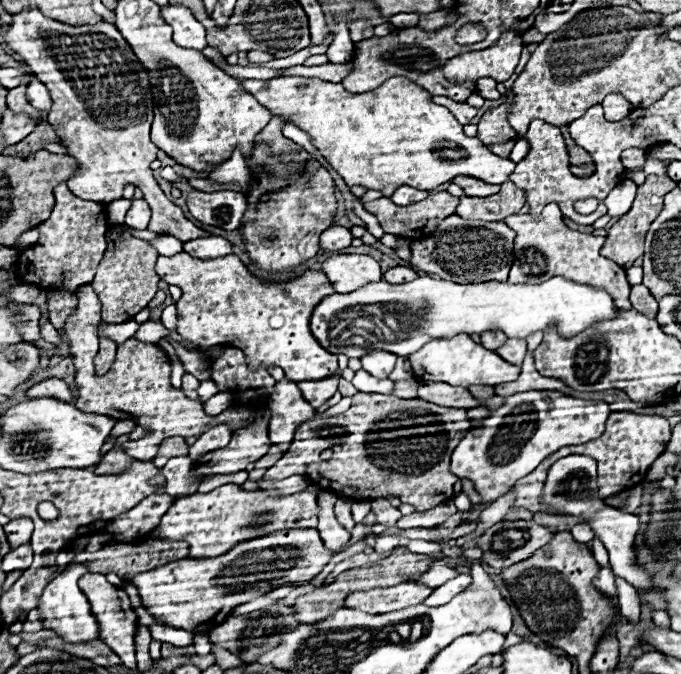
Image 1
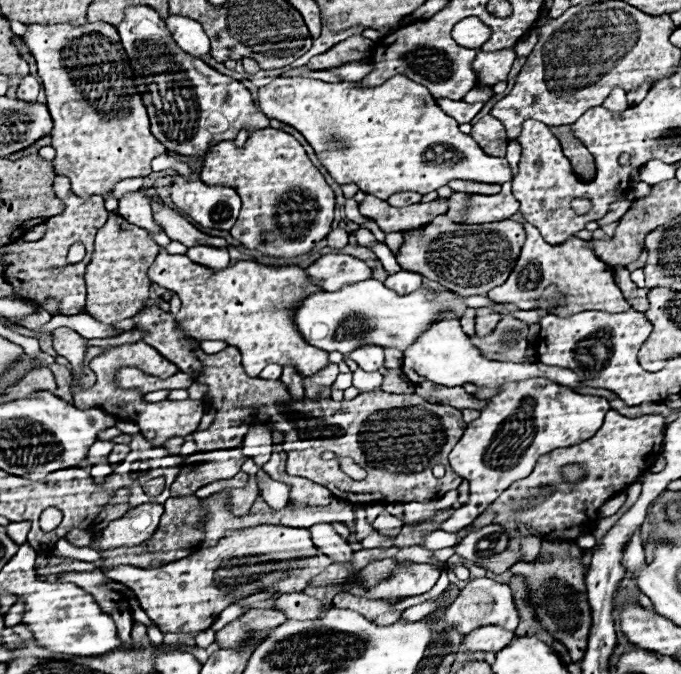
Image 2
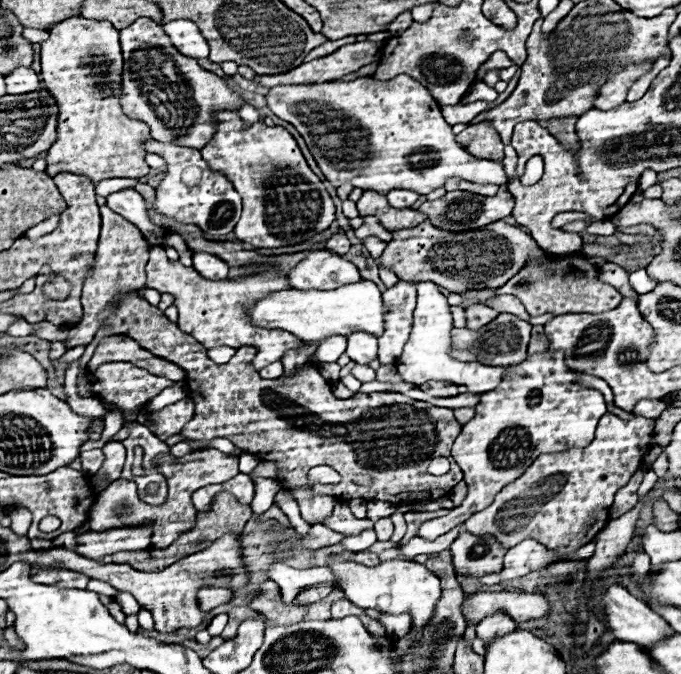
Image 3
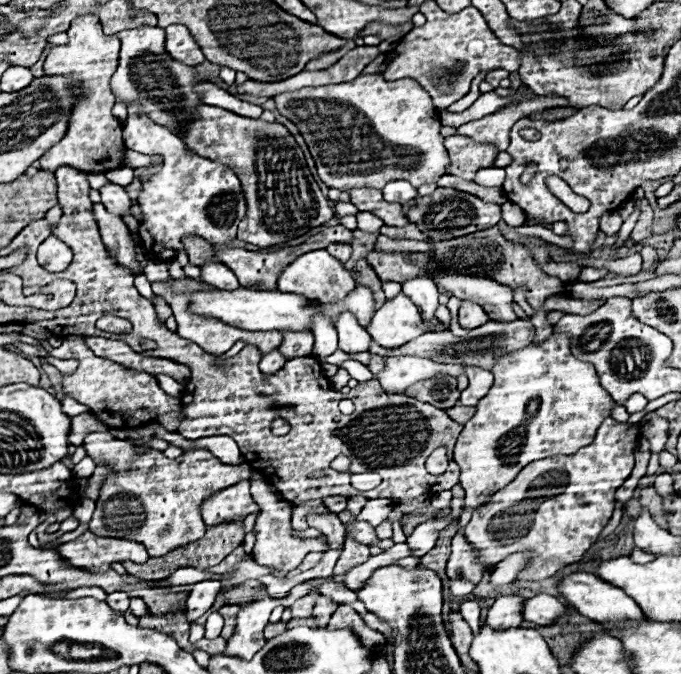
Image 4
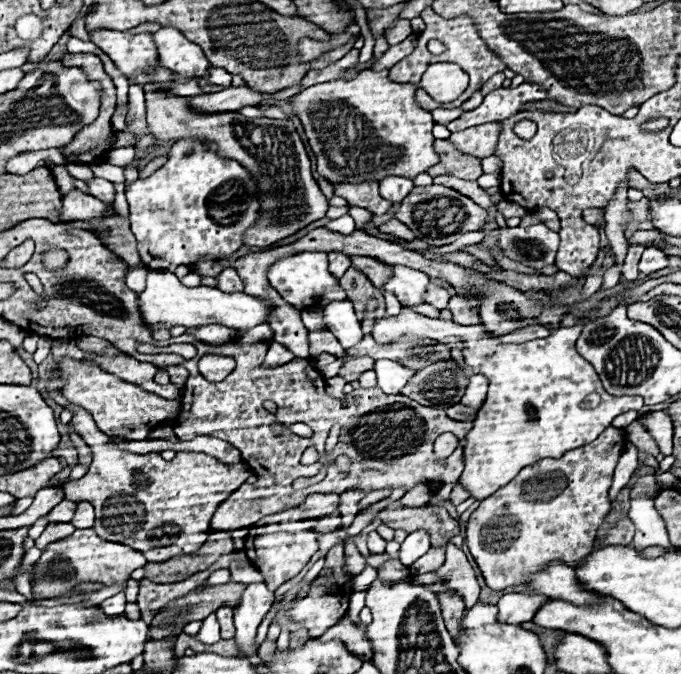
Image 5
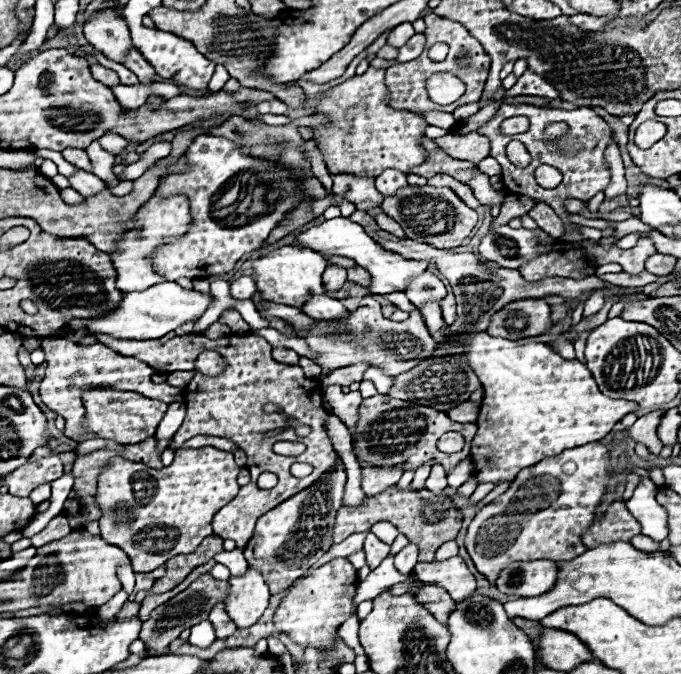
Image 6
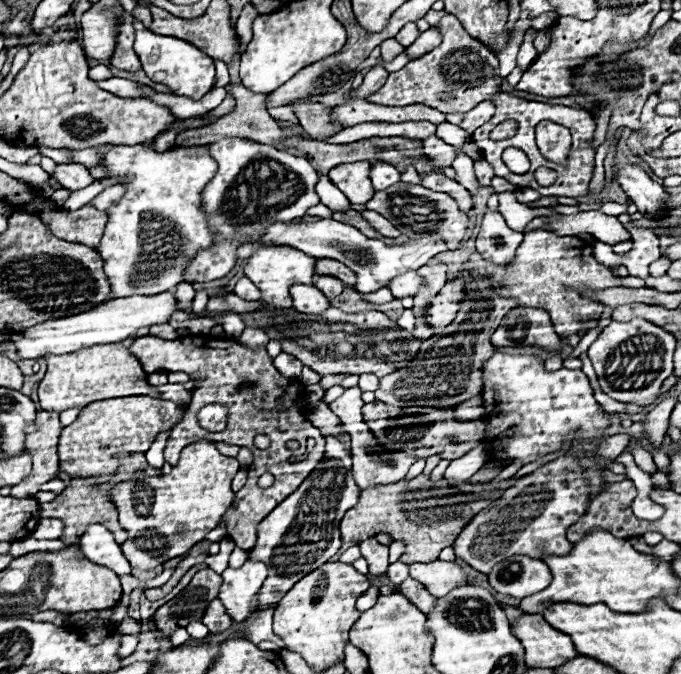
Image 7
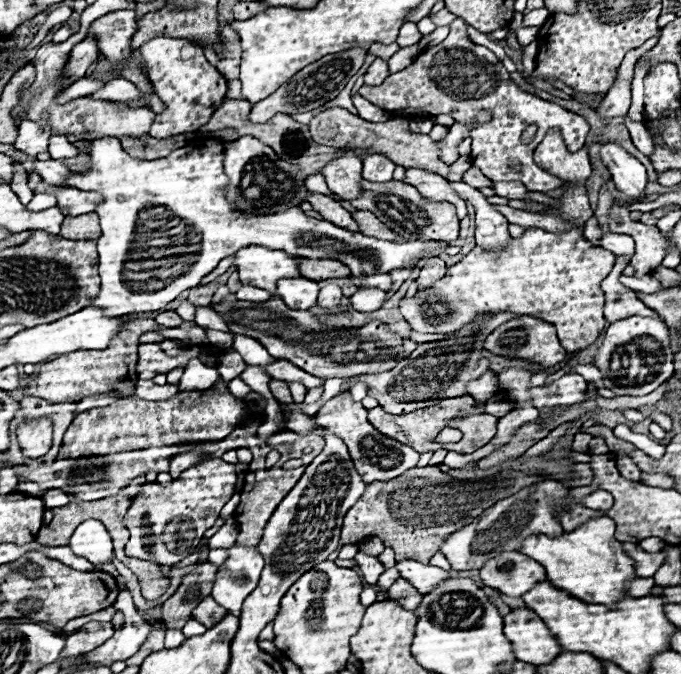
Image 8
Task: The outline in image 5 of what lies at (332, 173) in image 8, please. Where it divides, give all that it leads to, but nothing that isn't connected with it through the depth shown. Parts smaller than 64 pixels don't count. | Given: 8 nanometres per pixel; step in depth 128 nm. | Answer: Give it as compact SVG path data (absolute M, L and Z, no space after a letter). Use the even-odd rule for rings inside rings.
M360 182L360 184L334 184L334 194L348 200L350 206L360 206L372 214L384 214L392 208L392 202L384 200L378 194L378 182Z

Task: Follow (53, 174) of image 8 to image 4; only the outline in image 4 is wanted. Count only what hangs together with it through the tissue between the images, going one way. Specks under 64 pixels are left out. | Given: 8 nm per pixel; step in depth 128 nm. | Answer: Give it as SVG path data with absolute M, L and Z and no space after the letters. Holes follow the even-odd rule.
M116 184L102 186L100 196L102 196L102 204L114 214L122 214L122 212L130 210L130 206L132 206L126 190L122 186L116 186Z

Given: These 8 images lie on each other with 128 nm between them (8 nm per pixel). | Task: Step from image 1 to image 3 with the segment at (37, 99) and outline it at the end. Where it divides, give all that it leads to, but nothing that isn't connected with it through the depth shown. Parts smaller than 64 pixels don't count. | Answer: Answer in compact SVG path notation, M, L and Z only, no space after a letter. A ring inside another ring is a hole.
M16 68L6 74L6 92L8 94L24 94L28 90L38 90L40 80L32 68Z

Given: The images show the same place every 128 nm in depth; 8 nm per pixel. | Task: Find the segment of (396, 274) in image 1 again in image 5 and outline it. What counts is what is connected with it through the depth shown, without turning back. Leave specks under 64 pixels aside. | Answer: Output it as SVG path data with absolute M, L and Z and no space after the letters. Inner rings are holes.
M402 308L398 316L376 320L372 336L376 342L392 342L404 336L438 340L448 348L460 348L468 368L474 368L474 374L484 374L488 378L488 398L478 410L474 428L466 436L466 468L460 476L460 484L476 500L484 500L514 480L524 466L542 458L560 458L572 448L586 446L600 436L618 414L644 406L642 398L612 396L604 392L592 364L576 352L576 340L580 338L582 328L584 324L580 322L576 326L558 328L548 338L524 344L502 344L498 338L490 336L482 324L462 326L452 320L430 320Z

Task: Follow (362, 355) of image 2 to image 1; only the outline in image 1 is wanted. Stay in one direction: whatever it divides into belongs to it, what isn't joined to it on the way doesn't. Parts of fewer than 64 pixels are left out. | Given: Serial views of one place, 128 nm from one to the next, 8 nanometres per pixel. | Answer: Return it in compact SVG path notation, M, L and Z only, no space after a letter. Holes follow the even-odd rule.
M372 350L368 354L364 354L360 358L362 362L362 368L376 376L376 378L388 378L388 374L392 372L394 364L396 364L396 354L390 354L390 352L384 352L384 350Z

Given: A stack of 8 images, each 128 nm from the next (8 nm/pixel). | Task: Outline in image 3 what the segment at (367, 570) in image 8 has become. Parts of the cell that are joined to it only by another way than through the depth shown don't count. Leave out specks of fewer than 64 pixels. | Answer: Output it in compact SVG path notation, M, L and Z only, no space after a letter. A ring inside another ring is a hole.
M344 500L336 504L332 516L324 524L330 530L336 530L342 536L358 536L358 534L362 534L362 532L366 532L366 530L370 530L374 526L374 522L370 522L368 518L366 520L354 518L352 512L348 510L348 504Z

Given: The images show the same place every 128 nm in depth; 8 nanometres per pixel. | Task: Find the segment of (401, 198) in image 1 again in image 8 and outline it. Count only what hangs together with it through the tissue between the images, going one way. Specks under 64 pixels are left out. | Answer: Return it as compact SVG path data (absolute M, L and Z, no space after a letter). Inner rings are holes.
M370 154L362 160L362 176L370 182L390 182L396 164L380 154Z

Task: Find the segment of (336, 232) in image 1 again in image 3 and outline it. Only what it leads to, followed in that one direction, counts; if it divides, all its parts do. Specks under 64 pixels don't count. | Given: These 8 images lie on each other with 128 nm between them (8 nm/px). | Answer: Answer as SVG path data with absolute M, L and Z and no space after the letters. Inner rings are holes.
M334 234L328 242L326 242L326 248L330 250L330 252L334 252L334 254L340 254L340 256L344 256L348 250L350 250L350 240L346 238L346 234Z

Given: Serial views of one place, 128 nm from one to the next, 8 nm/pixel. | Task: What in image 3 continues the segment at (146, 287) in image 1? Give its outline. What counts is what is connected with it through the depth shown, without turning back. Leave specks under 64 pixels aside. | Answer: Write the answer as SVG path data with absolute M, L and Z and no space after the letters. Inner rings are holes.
M100 206L100 214L102 214L102 234L98 240L96 264L90 270L90 276L86 278L82 288L84 320L76 328L70 328L66 348L90 344L98 328L104 324L104 320L116 310L114 302L120 300L130 290L140 290L146 284L144 266L148 262L148 252L150 252L148 240L140 234L140 230L132 222L114 214L108 206Z

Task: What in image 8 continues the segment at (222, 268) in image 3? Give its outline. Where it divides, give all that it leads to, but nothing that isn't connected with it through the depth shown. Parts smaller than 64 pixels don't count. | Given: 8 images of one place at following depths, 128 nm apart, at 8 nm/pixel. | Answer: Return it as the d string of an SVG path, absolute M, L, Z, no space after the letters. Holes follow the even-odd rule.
M242 286L238 292L236 292L238 298L242 300L248 300L248 302L266 302L272 298L272 294L268 290L260 290L256 286Z

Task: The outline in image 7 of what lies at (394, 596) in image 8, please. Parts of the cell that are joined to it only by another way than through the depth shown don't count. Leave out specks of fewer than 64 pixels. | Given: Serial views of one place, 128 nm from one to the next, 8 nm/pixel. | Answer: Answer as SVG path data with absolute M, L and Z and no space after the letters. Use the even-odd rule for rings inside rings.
M406 578L398 588L396 588L396 592L398 594L402 594L402 596L406 596L420 612L424 612L424 614L428 614L430 610L432 610L432 606L436 604L436 598L432 596L432 594L428 594L426 590L424 590L424 586L420 586L420 582L416 582L416 580L412 580L412 578Z

